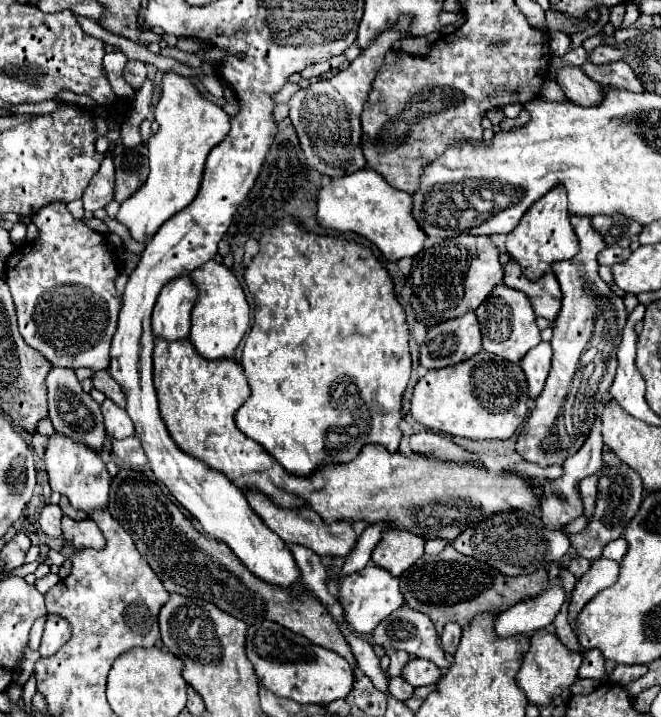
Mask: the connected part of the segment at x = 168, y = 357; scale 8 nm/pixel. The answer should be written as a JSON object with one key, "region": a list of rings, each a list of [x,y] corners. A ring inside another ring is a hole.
{"region":[[[157,337],[155,351],[153,351],[153,377],[155,377],[161,417],[171,437],[185,453],[195,455],[197,459],[205,461],[209,467],[221,471],[237,487],[243,487],[243,491],[251,491],[251,489],[263,491],[273,503],[287,507],[287,509],[307,505],[313,511],[317,511],[325,523],[333,523],[341,519],[353,519],[353,521],[365,519],[369,523],[389,521],[391,527],[407,529],[425,539],[443,537],[451,541],[467,527],[467,523],[469,525],[477,523],[479,519],[485,519],[485,515],[493,515],[493,513],[509,511],[509,509],[521,509],[527,513],[533,513],[539,509],[539,495],[519,475],[495,473],[495,471],[487,471],[477,465],[471,465],[471,463],[437,461],[425,455],[415,455],[415,457],[405,457],[403,453],[391,455],[381,445],[365,445],[351,463],[337,465],[337,467],[323,467],[311,477],[289,475],[287,471],[282,471],[282,466],[259,443],[243,435],[235,425],[235,419],[233,419],[235,409],[239,409],[249,397],[249,385],[247,385],[243,367],[237,361],[233,359],[209,361],[209,359],[203,359],[195,351],[195,347],[191,347],[189,339],[167,341],[163,337]]]}

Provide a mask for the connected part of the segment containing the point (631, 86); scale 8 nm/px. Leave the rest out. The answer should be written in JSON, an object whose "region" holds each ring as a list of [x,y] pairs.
{"region":[[[615,61],[615,63],[607,63],[607,65],[583,63],[581,71],[585,71],[585,75],[589,75],[597,83],[601,83],[601,87],[605,91],[609,89],[609,85],[627,87],[629,91],[643,91],[639,79],[635,77],[635,73],[631,71],[631,67],[625,61]]]}

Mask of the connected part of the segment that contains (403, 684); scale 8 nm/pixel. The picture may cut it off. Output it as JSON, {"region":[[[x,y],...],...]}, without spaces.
{"region":[[[389,677],[389,691],[401,701],[407,701],[413,697],[413,687],[401,677]]]}

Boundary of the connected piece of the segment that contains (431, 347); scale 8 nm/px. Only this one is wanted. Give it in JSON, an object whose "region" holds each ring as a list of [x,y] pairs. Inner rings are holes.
{"region":[[[475,313],[461,315],[429,329],[419,361],[425,369],[443,369],[471,359],[481,351],[481,329]]]}

